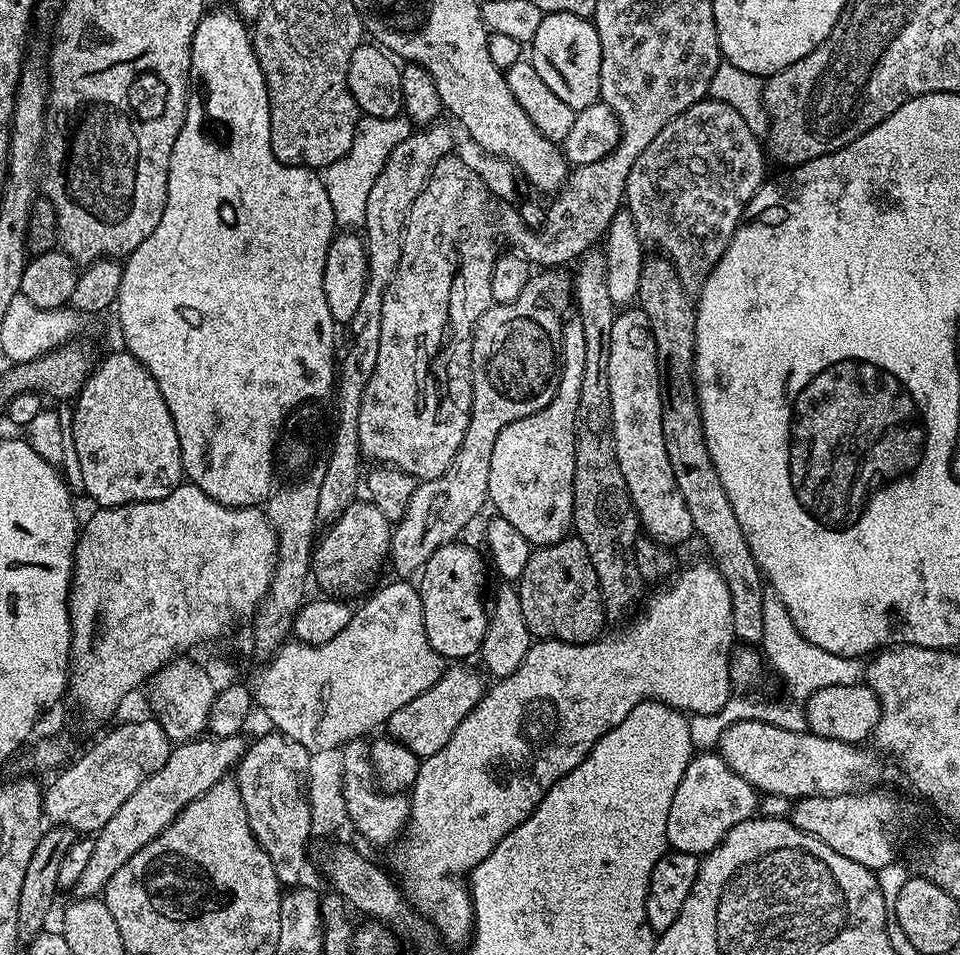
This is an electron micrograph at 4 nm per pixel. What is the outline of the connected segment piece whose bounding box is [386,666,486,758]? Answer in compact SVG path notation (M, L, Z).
M468 666L445 667L444 675L438 682L434 682L434 686L430 686L430 690L418 694L418 698L406 702L406 706L394 710L386 725L387 735L402 742L402 746L421 758L438 754L438 750L450 742L450 734L458 730L458 722L462 722L462 718L474 710L486 691L485 677L479 671L476 673L474 669L464 667Z

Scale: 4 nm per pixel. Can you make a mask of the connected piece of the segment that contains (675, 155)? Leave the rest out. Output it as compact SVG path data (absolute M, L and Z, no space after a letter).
M705 98L671 120L660 131L658 138L642 150L638 162L634 162L630 178L626 178L626 210L636 223L641 241L645 245L657 244L661 248L657 249L672 261L685 288L699 289L722 258L734 230L744 217L745 206L765 183L764 160L765 149L750 126L742 122L742 114L726 106L726 102Z

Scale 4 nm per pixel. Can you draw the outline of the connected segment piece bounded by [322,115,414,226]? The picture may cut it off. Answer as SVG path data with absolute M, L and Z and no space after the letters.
M361 115L357 120L354 142L348 153L338 158L338 162L329 164L322 172L326 194L337 207L338 220L341 225L356 226L361 223L364 215L364 202L370 195L370 186L374 186L374 178L382 174L382 166L386 166L386 158L390 158L394 146L402 146L402 142L406 142L406 138L412 135L413 131L413 125L403 115L394 118Z

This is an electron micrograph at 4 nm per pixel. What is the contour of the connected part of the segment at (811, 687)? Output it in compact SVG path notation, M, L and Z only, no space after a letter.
M775 594L765 595L762 602L762 652L767 667L771 671L773 668L784 679L789 694L800 702L807 701L813 692L831 684L858 684L862 680L862 664L859 659L830 654L830 650L822 650L822 646L806 642L806 638L798 634L786 606L782 606Z

